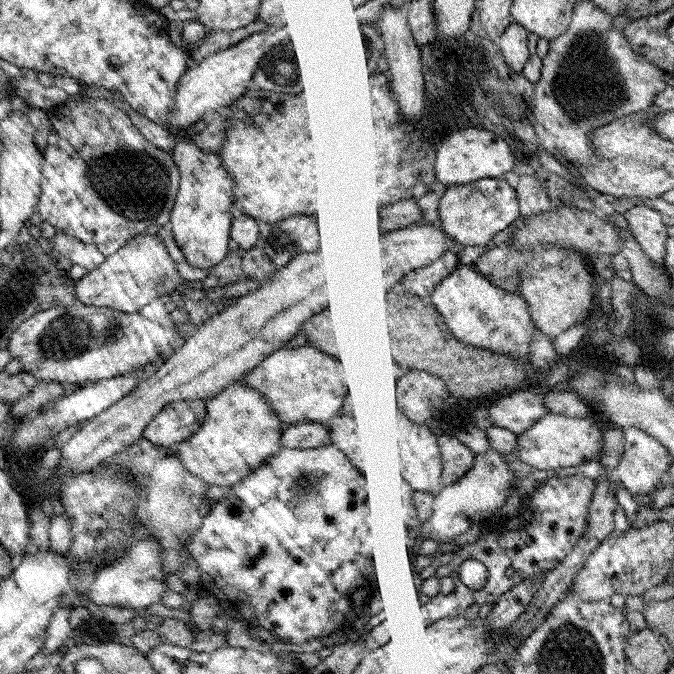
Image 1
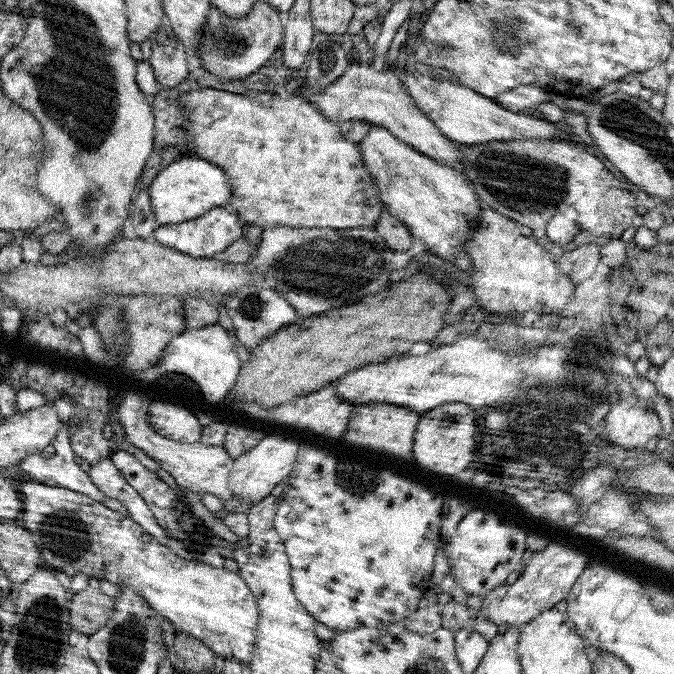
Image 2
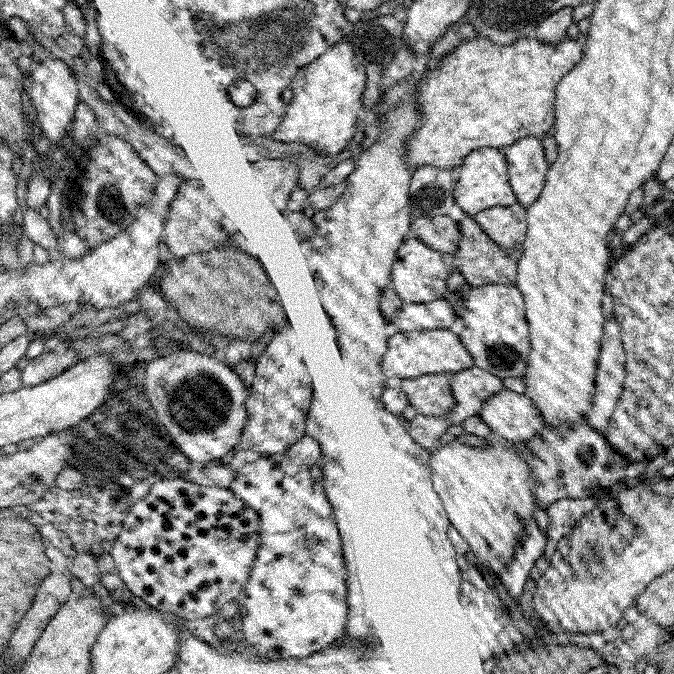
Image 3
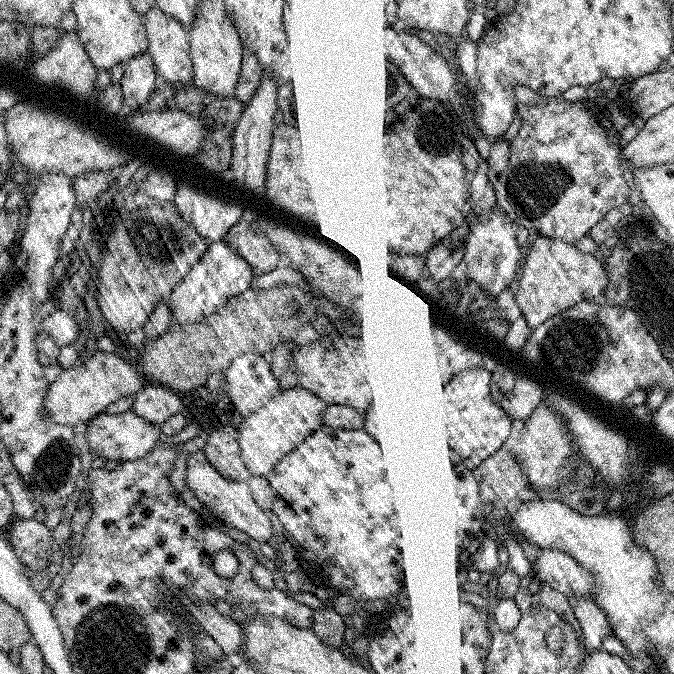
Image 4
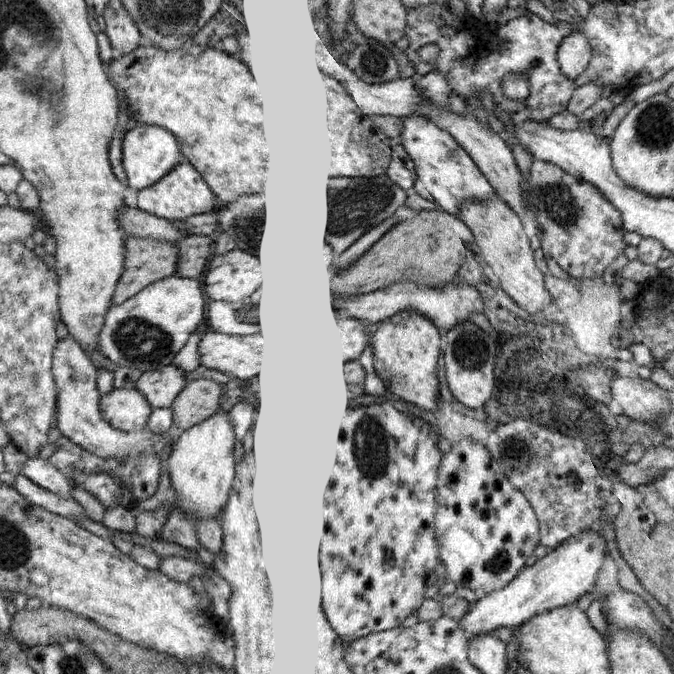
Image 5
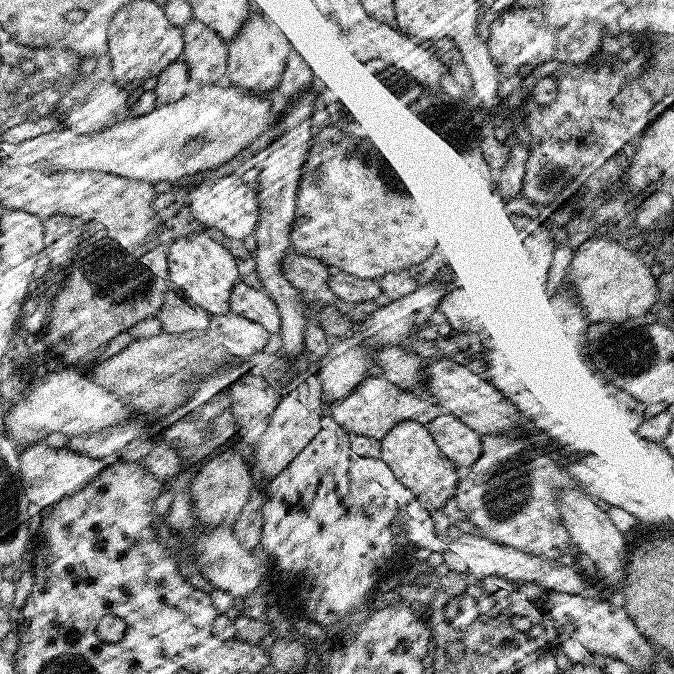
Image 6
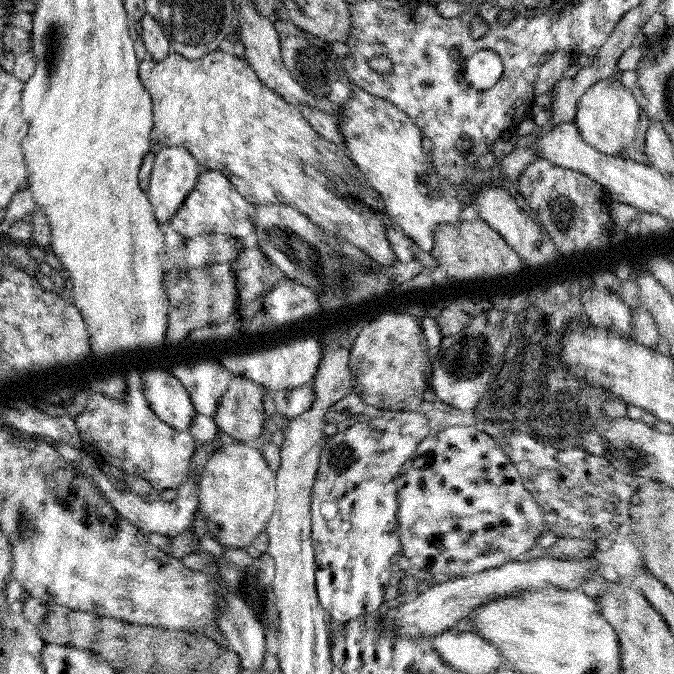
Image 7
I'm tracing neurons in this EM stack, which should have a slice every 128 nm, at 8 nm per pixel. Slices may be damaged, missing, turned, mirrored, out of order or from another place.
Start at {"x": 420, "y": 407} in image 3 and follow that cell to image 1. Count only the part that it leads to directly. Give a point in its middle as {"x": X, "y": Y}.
{"x": 458, "y": 458}

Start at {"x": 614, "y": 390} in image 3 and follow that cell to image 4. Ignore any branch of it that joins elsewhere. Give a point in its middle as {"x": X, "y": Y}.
{"x": 231, "y": 501}

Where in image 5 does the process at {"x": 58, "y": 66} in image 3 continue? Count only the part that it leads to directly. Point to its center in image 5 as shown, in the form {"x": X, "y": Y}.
{"x": 645, "y": 144}

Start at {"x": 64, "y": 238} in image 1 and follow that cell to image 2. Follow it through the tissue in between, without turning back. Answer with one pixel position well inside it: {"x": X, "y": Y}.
{"x": 577, "y": 265}

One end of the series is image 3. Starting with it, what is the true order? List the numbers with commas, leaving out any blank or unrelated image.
3, 7, 5, 2, 1, 4, 6

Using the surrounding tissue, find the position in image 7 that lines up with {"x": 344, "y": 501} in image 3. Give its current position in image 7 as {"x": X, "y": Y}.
{"x": 307, "y": 473}

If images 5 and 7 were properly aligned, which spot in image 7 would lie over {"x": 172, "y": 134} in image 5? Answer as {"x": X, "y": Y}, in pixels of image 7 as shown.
{"x": 204, "y": 147}

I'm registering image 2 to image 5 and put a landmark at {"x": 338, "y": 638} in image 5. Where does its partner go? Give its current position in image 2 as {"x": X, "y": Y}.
{"x": 312, "y": 623}

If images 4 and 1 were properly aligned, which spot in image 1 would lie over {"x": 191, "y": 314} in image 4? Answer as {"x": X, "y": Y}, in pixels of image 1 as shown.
{"x": 487, "y": 328}

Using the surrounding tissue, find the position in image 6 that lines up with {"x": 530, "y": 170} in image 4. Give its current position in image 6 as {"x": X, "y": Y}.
{"x": 555, "y": 157}

